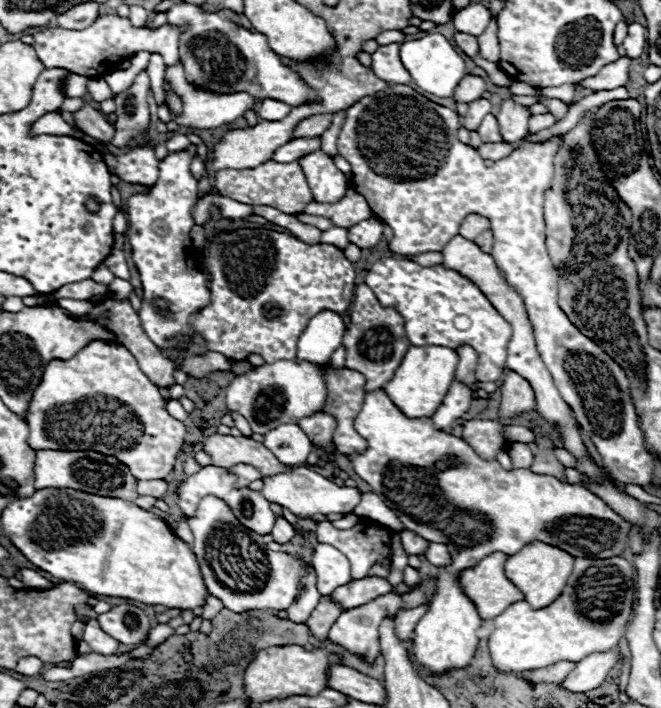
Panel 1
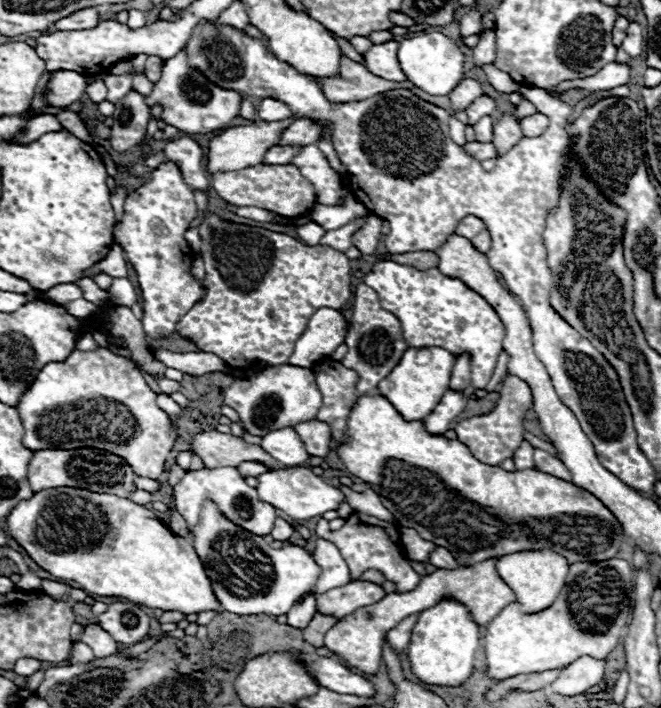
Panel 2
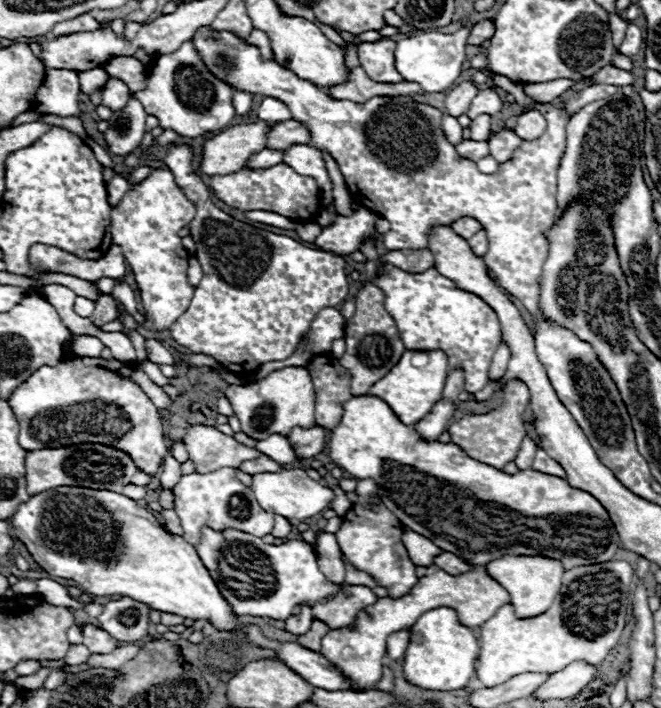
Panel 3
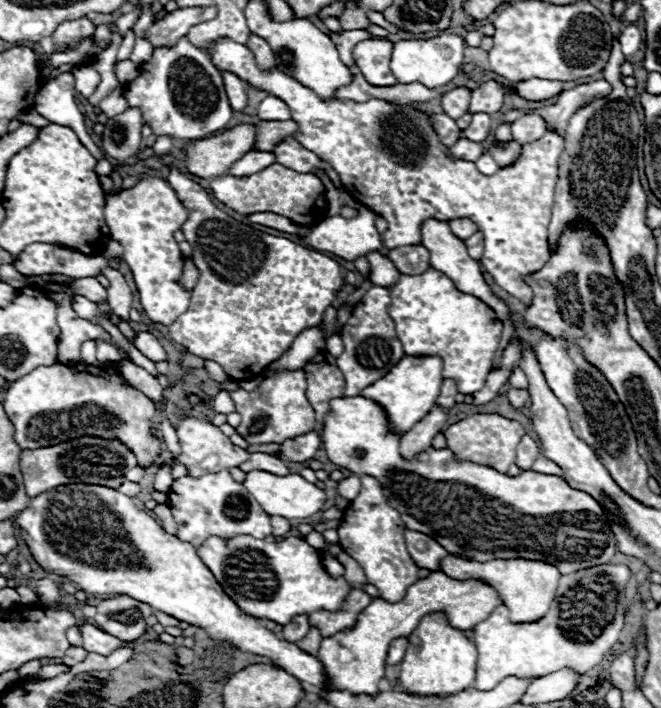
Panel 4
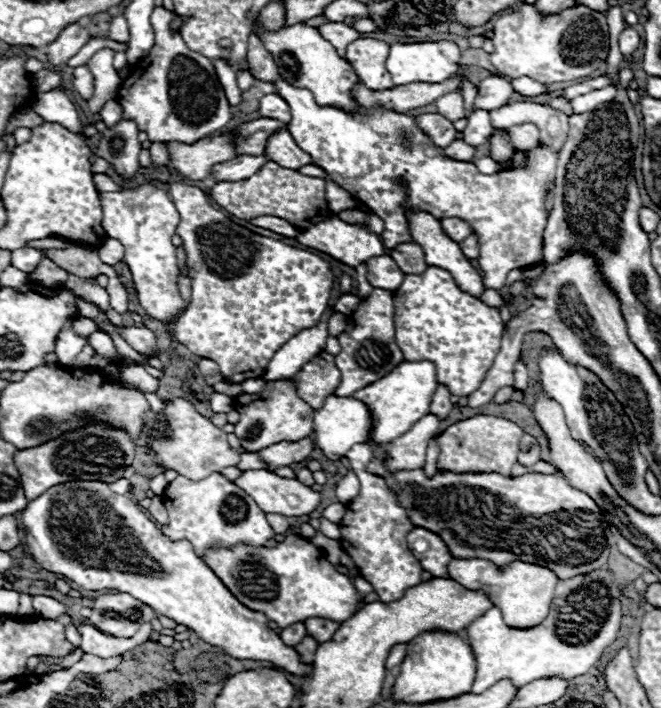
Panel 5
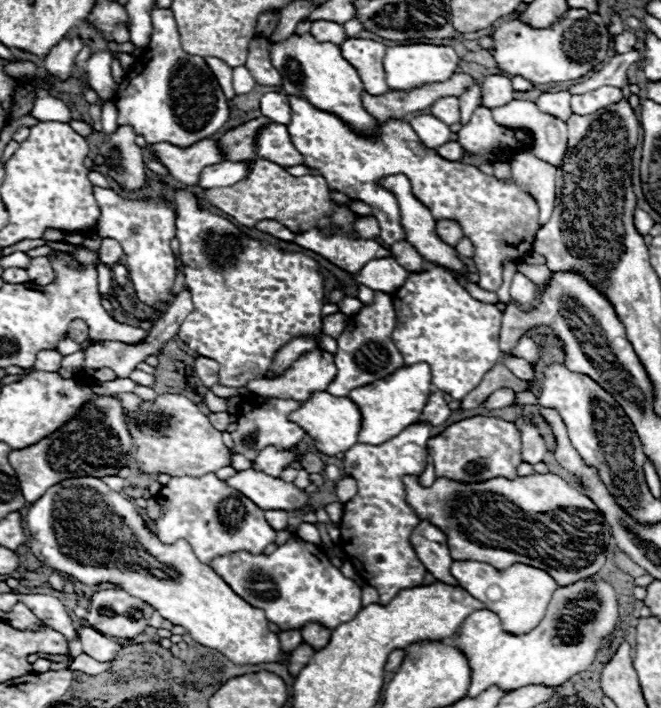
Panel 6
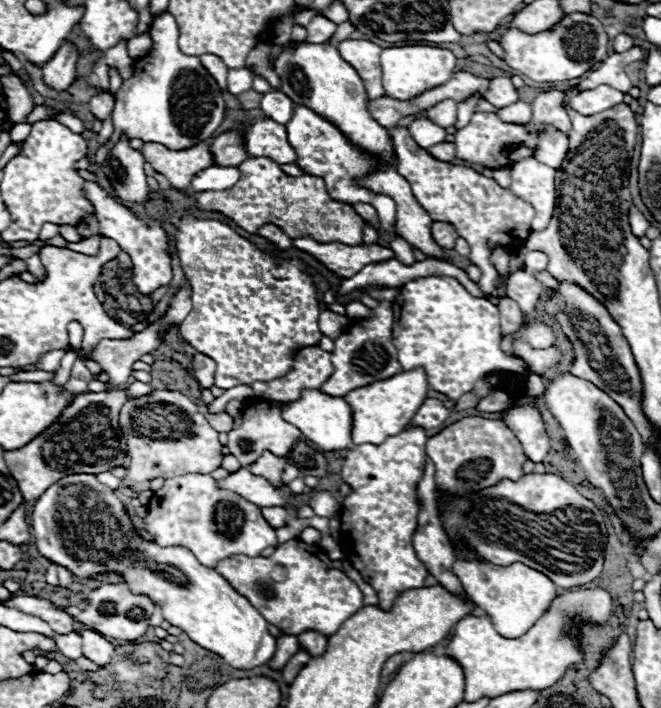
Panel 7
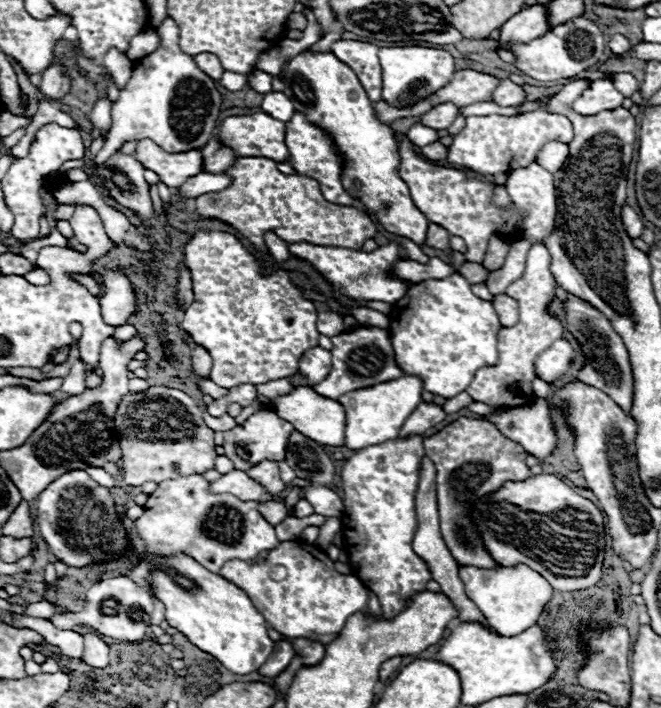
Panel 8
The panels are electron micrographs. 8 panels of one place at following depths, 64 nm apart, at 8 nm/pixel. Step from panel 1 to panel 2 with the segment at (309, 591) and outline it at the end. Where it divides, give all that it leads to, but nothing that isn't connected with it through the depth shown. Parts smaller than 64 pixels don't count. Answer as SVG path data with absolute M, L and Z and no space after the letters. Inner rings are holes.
M306 596L302 602L294 604L294 608L288 614L288 624L292 628L306 628L314 616L316 610L316 598L314 596Z

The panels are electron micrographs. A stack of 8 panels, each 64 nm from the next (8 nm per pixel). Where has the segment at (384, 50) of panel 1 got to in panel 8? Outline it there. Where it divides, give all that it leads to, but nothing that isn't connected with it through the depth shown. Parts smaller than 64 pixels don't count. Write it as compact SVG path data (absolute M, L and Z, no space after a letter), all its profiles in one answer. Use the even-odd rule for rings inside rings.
M338 40L330 46L334 56L354 70L372 104L382 100L382 70L378 62L378 46L358 40Z

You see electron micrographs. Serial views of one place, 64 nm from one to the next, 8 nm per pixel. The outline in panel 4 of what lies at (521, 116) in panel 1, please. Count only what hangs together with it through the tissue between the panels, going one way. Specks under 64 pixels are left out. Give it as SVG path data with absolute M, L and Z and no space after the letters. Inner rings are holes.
M512 140L506 148L500 148L498 144L492 144L492 148L490 148L492 158L494 158L500 166L512 164L512 162L518 158L518 152L520 152L520 146L518 146L514 140Z

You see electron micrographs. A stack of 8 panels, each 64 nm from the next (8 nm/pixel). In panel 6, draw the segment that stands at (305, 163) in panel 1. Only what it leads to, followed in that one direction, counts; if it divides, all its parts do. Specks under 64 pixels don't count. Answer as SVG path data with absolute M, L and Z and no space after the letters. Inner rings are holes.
M266 124L256 134L256 152L266 160L274 160L282 168L302 164L302 154L294 148L284 124Z

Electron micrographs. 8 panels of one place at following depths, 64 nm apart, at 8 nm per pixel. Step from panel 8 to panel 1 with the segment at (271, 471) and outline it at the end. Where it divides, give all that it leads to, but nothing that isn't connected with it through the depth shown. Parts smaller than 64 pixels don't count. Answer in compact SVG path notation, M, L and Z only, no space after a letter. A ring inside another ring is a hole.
M316 412L316 414L308 416L308 418L302 418L298 422L298 426L304 430L304 434L308 434L312 446L318 444L320 450L324 452L326 446L332 442L332 432L336 428L336 422L334 422L332 416Z

